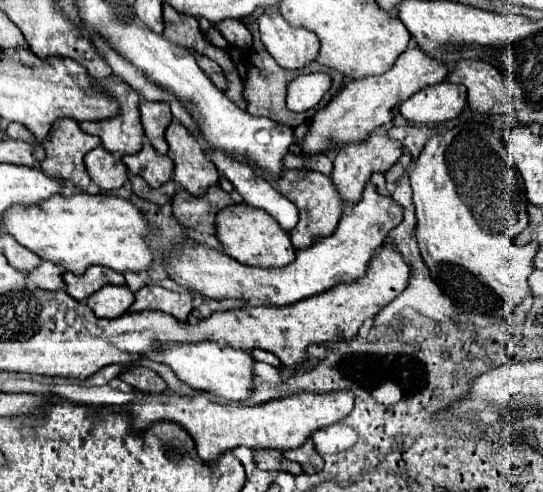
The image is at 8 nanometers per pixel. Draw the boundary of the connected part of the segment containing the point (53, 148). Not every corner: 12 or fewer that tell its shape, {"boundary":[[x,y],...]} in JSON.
{"boundary":[[76,120],[54,124],[40,142],[46,176],[86,190],[84,154],[100,146]]}

